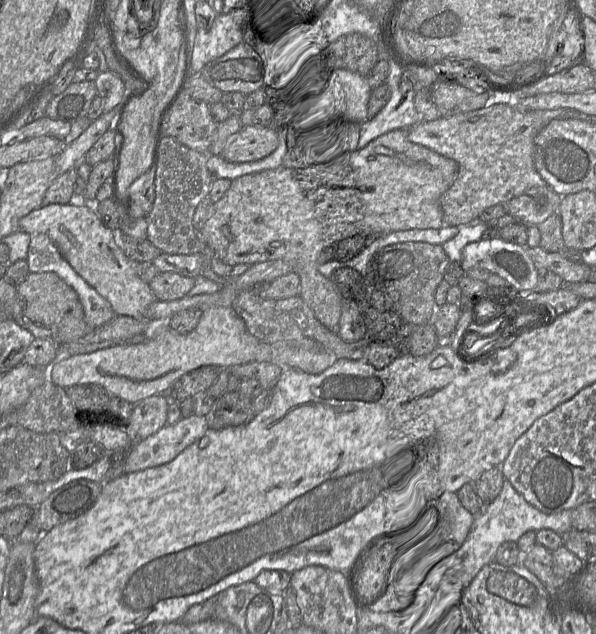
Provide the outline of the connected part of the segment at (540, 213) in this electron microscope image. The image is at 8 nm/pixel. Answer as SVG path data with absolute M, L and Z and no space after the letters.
M549 186L533 187L509 200L505 207L507 214L519 222L538 227L549 216L558 212L561 198Z

